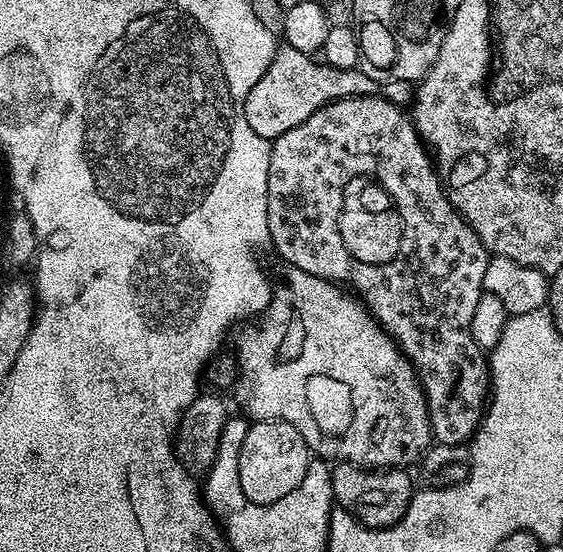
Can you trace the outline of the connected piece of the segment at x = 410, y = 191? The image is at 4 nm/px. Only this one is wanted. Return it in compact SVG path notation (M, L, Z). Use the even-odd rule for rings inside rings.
M364 96L341 98L322 106L305 124L289 128L271 142L269 156L269 192L267 193L267 219L271 233L270 245L288 262L288 267L309 272L344 288L350 288L374 316L376 322L394 338L405 357L415 366L423 394L427 398L427 411L431 421L431 436L441 445L470 443L489 405L491 368L488 355L473 340L471 325L477 300L485 292L483 281L489 252L481 244L477 232L459 214L447 199L444 183L439 177L436 163L425 147L415 123L407 118L387 98ZM375 170L391 188L399 202L407 202L407 215L403 216L400 243L385 245L385 262L373 266L359 266L357 258L347 258L345 242L331 238L331 202L339 200L337 184L353 182L355 198L355 230L357 226L357 198L359 176Z

